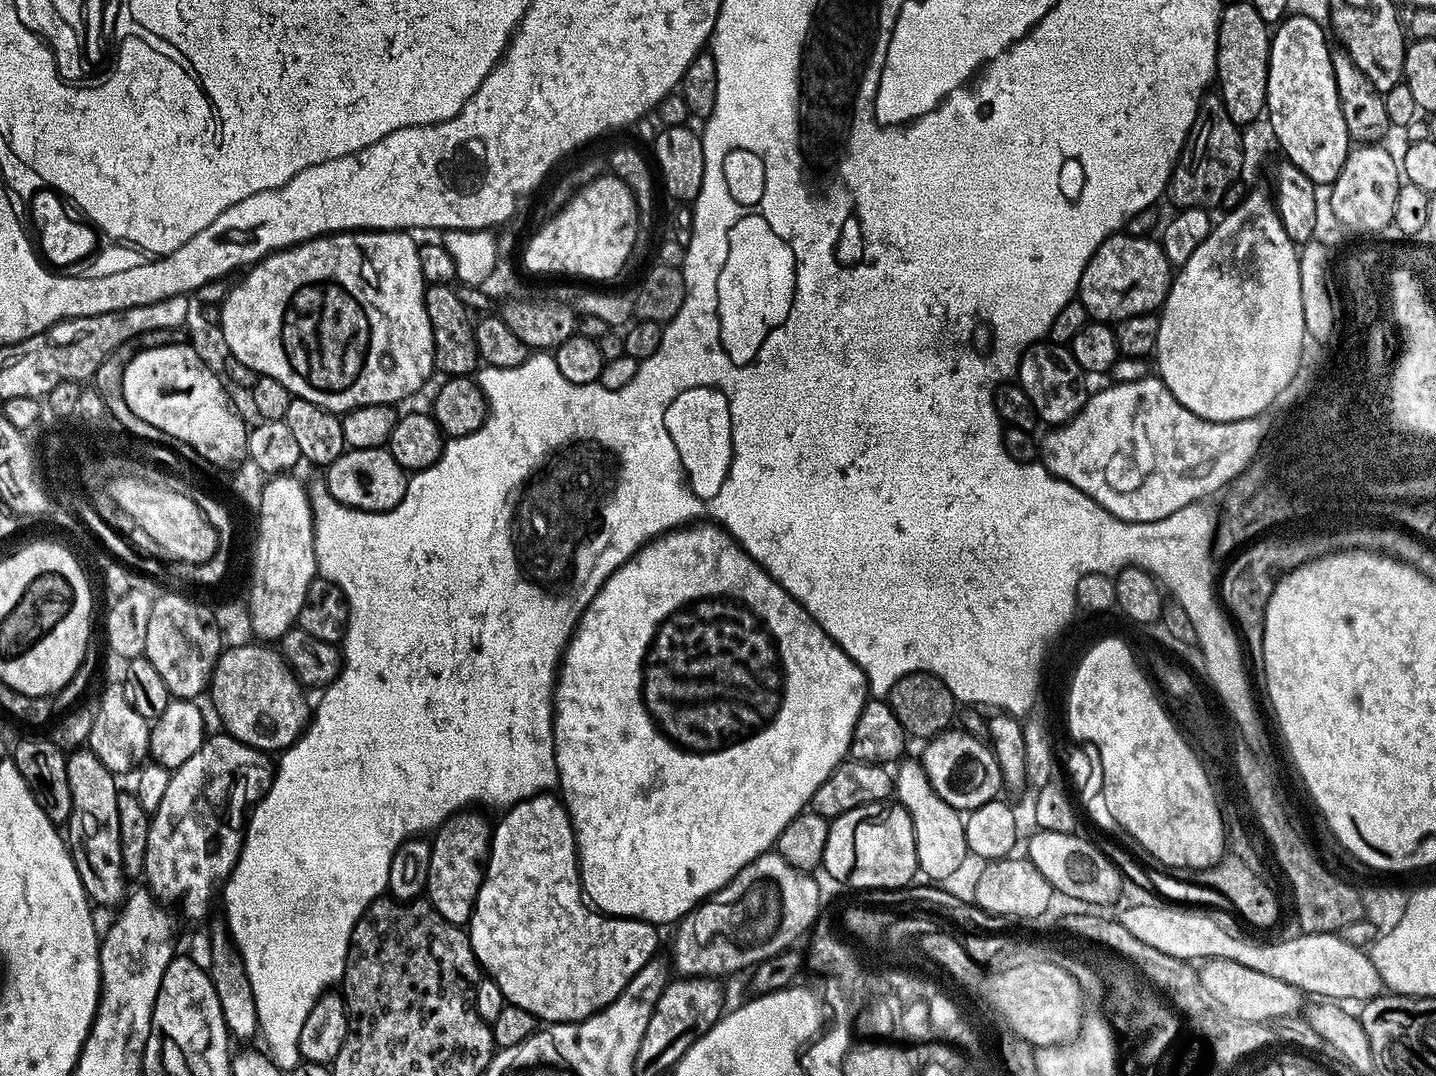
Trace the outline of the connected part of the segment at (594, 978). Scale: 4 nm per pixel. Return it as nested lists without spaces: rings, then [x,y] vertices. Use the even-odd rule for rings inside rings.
[[[540,792],[519,800],[501,816],[492,828],[484,881],[466,925],[470,946],[487,979],[498,982],[507,1003],[526,1010],[545,1025],[577,1024],[613,1004],[630,978],[657,955],[657,925],[625,916],[606,916],[592,907],[580,887],[574,826],[559,795]]]

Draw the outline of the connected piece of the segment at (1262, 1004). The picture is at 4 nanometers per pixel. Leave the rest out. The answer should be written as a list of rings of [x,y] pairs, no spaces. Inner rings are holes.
[[[1205,959],[1199,965],[1202,976],[1202,990],[1209,1001],[1212,1000],[1223,1011],[1234,1016],[1252,1016],[1252,1020],[1260,1020],[1263,1025],[1275,1022],[1284,1016],[1295,1016],[1301,1011],[1302,993],[1289,982],[1279,978],[1270,978],[1261,971],[1250,970],[1247,966],[1240,966],[1236,962]]]

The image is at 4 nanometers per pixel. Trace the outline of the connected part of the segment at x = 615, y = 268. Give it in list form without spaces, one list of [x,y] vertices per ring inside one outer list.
[[[601,174],[574,194],[565,208],[547,218],[524,248],[526,271],[561,272],[584,280],[612,280],[632,256],[642,213],[626,182],[611,174]]]

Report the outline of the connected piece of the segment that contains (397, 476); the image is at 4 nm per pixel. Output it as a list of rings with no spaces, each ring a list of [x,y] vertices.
[[[348,448],[334,463],[327,465],[326,483],[330,494],[338,502],[363,512],[389,512],[408,489],[409,473],[405,472],[387,450],[383,448]]]

